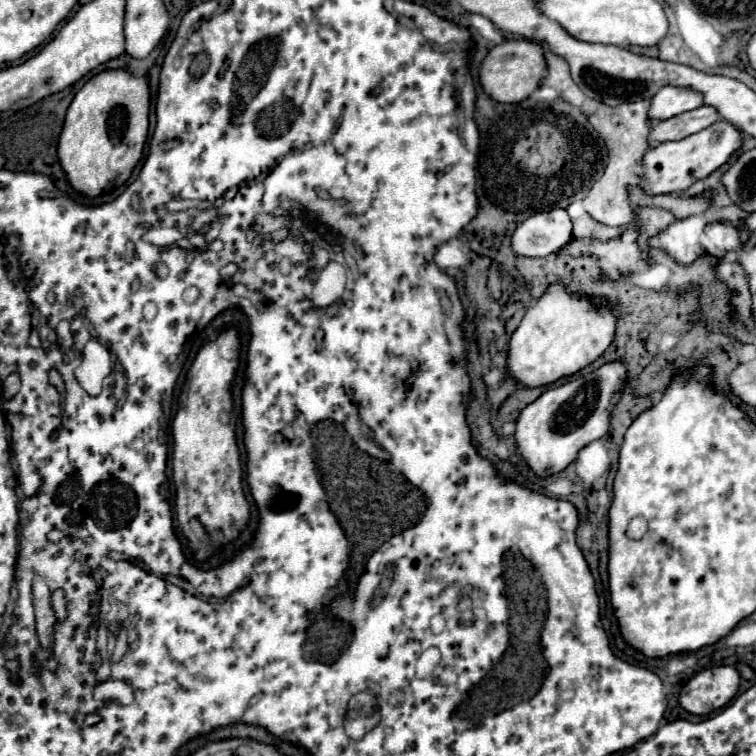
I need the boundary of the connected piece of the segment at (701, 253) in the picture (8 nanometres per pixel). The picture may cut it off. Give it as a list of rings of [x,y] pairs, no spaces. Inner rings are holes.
[[[704,213],[674,221],[668,229],[660,231],[648,245],[652,249],[664,251],[680,265],[692,265],[696,259],[710,255],[700,243],[704,231]]]

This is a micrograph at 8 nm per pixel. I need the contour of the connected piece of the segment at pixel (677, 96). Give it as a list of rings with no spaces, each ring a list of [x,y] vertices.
[[[662,87],[650,101],[648,119],[650,121],[664,121],[670,117],[676,117],[680,113],[692,111],[702,105],[702,95],[692,89],[682,87]]]

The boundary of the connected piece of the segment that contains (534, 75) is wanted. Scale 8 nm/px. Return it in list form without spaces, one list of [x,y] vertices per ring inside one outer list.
[[[514,39],[514,41],[504,41],[488,51],[488,55],[484,57],[484,61],[478,69],[478,77],[480,77],[480,85],[482,85],[484,93],[490,95],[494,101],[520,103],[538,89],[544,69],[546,69],[546,61],[544,61],[542,47],[532,41]]]

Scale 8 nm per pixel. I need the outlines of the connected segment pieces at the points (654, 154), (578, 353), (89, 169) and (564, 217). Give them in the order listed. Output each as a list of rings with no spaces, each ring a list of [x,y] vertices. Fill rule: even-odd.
[[[716,121],[714,125],[688,135],[680,141],[666,141],[660,145],[650,147],[644,157],[642,157],[642,189],[648,195],[664,195],[664,193],[674,193],[674,191],[684,191],[688,189],[694,181],[708,177],[714,169],[724,165],[730,155],[742,145],[740,141],[740,131],[728,123],[728,121]]]
[[[550,285],[546,293],[526,309],[524,319],[520,321],[518,329],[514,331],[510,339],[508,359],[506,359],[506,377],[510,377],[520,387],[544,387],[552,385],[562,377],[574,375],[586,365],[594,363],[612,343],[614,339],[614,323],[616,319],[606,309],[592,309],[588,299],[578,299],[576,295],[570,295],[564,291],[562,285]]]
[[[122,69],[94,75],[68,107],[58,139],[58,161],[68,183],[88,199],[112,191],[128,181],[142,157],[148,137],[150,93],[146,77],[128,75]]]
[[[566,209],[536,213],[512,233],[512,251],[522,257],[548,257],[572,239],[572,221]]]

